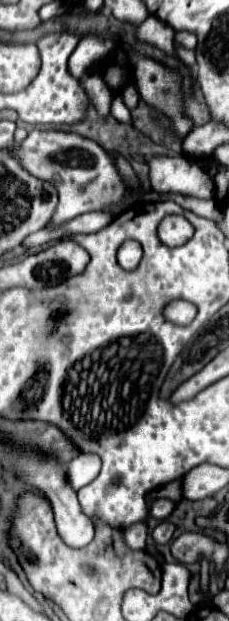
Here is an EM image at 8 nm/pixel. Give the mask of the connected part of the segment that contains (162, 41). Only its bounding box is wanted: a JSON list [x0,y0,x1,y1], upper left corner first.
[136,16,176,56]

